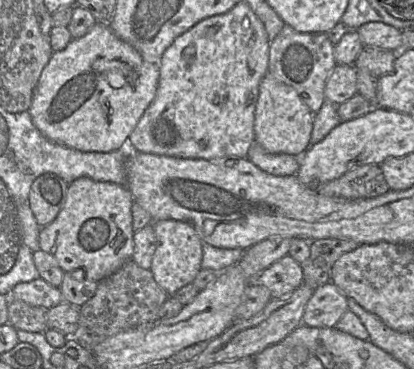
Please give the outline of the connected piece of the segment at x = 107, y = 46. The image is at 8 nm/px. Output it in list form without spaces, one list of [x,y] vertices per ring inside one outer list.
[[[97,22],[81,38],[72,39],[61,51],[53,52],[44,67],[28,109],[35,127],[49,140],[86,152],[110,152],[128,148],[128,137],[155,98],[159,64],[150,63],[131,45],[118,38],[107,23]]]

